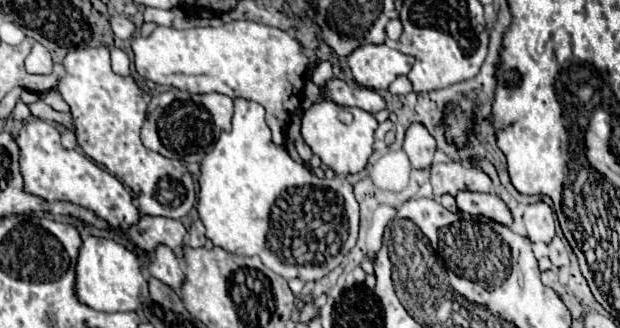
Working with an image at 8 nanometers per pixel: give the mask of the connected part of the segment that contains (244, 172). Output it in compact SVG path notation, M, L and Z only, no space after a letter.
M235 98L235 110L231 118L231 130L221 132L215 148L201 160L199 166L199 202L197 212L207 228L205 236L219 248L241 254L259 256L261 262L283 278L319 280L333 272L345 254L357 242L359 206L353 194L353 186L335 176L333 180L319 180L305 166L297 164L283 146L275 146L271 130L265 124L265 108L253 100Z

